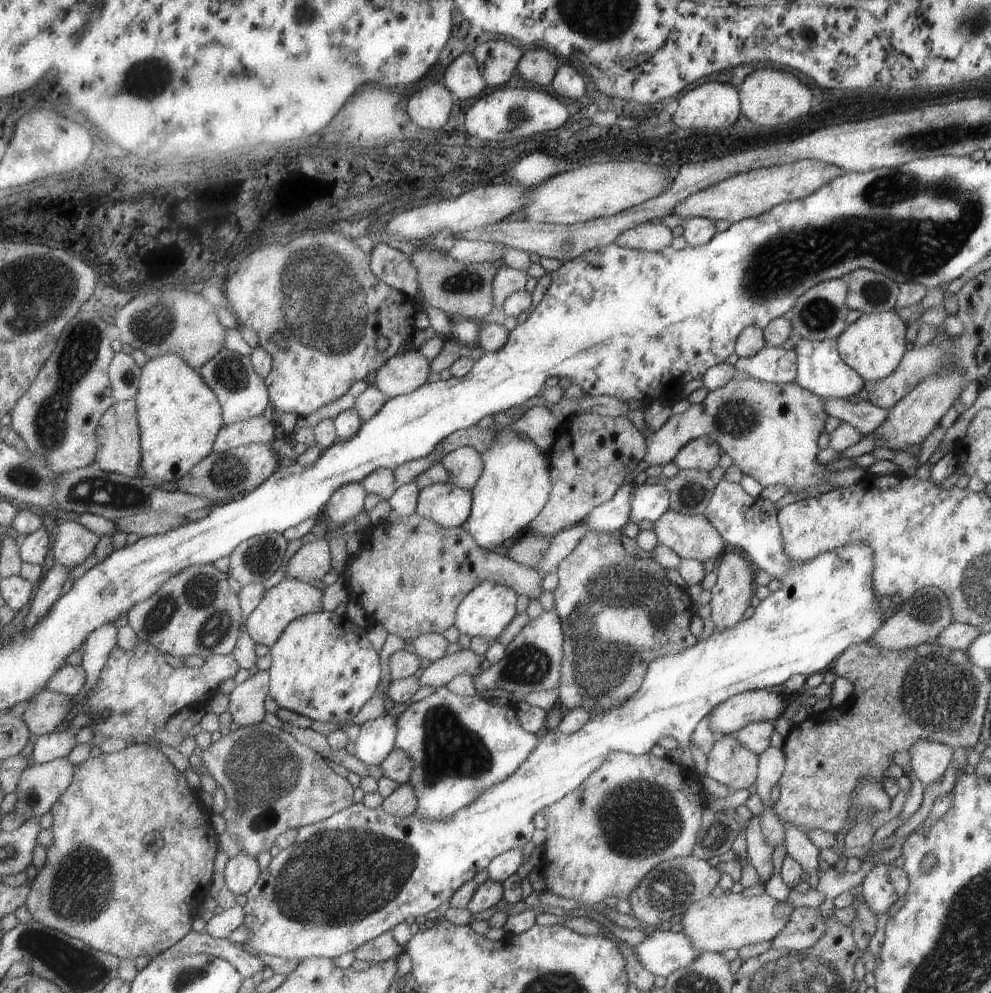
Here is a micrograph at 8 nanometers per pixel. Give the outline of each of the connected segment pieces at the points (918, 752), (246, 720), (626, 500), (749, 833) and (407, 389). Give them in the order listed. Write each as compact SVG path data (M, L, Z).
M917 739L911 743L907 752L915 776L920 780L920 784L926 787L941 778L947 764L952 761L953 749L935 741Z
M270 669L257 671L231 691L227 710L241 727L260 723L268 712L266 698L269 693Z
M634 482L623 483L615 491L615 494L613 495L613 498L611 498L611 500L608 500L607 502L604 502L595 509L591 510L591 512L586 516L586 518L581 523L585 523L590 528L589 531L593 532L606 533L614 530L619 530L619 528L621 528L628 522L629 517L628 512L630 511L630 502L632 499L632 492L634 486L641 485L637 485Z
M752 816L748 820L745 836L746 858L759 875L759 882L765 884L772 873L771 853L774 848L767 844L758 816Z
M406 350L403 354L391 357L378 371L375 386L388 397L409 394L421 386L429 376L429 362L417 350Z

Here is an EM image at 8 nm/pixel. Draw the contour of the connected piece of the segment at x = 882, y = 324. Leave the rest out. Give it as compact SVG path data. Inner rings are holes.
M893 311L862 314L855 322L846 325L836 338L839 356L864 382L881 380L897 368L907 350L905 329L905 324Z

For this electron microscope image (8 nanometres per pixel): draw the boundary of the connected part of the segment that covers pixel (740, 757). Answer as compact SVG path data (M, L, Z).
M735 733L715 736L706 754L705 776L727 785L730 792L747 788L755 780L757 758L735 738Z

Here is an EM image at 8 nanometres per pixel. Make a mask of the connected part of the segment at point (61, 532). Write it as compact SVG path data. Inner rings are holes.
M65 521L57 530L52 547L56 562L75 568L95 553L100 536L79 521Z

